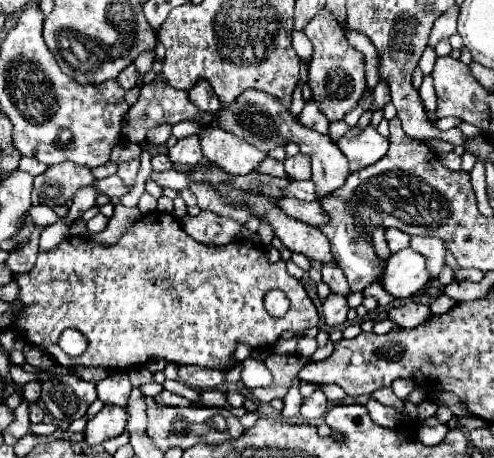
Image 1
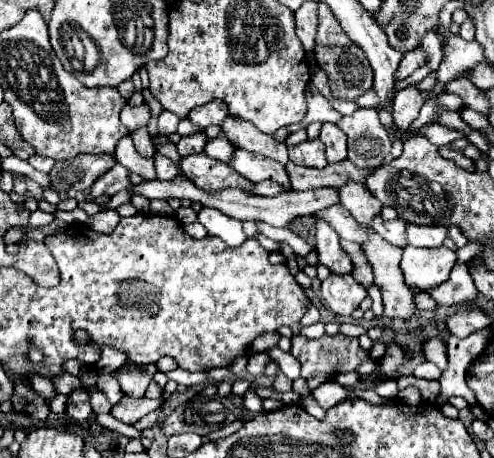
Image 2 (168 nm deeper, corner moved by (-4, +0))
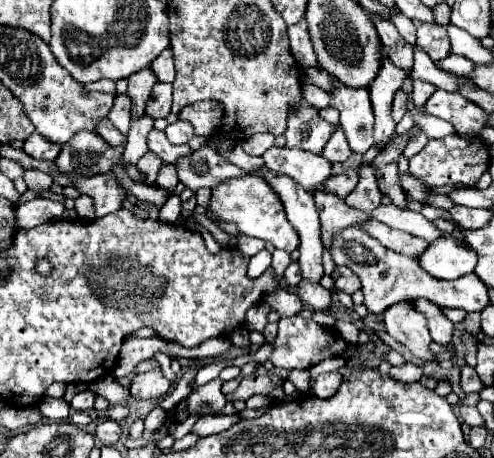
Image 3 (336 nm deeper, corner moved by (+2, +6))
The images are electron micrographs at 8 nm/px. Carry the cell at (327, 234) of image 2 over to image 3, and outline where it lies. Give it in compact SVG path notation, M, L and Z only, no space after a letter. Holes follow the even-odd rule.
M323 191L315 193L315 205L321 219L321 239L325 249L331 249L333 239L339 237L339 233L345 227L351 227L357 221L369 219L365 217L365 213L357 213L357 209L345 205L343 199L337 199L335 195L329 195Z

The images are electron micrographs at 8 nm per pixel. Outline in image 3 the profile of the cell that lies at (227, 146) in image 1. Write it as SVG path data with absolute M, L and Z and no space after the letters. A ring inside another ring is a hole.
M259 167L259 169L253 169L255 175L263 177L269 187L277 193L277 197L281 199L283 207L285 207L285 215L287 215L287 221L295 227L297 235L299 235L299 265L301 265L301 273L303 273L303 279L307 281L313 281L313 283L319 283L319 279L323 277L323 267L321 267L321 255L323 255L323 243L321 243L321 237L319 237L319 219L317 219L317 207L313 203L313 195L309 195L305 189L301 189L301 185L297 185L291 177L283 175L283 173L273 173L271 169L267 167Z

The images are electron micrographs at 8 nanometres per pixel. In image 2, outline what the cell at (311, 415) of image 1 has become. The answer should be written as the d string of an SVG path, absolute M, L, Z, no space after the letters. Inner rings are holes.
M327 381L323 385L319 385L315 391L313 391L313 397L317 399L317 403L323 407L323 409L331 409L335 407L337 403L341 403L343 399L347 399L349 395L349 389L339 385L337 381Z

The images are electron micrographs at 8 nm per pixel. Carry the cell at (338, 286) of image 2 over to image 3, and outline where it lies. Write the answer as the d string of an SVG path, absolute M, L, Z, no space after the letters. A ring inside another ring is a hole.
M335 267L333 279L335 279L335 291L345 291L353 295L355 291L361 289L361 283L357 281L355 273L349 267Z

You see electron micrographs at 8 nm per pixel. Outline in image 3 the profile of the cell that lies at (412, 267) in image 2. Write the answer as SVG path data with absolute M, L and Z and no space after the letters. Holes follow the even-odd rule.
M447 235L429 243L429 247L417 257L417 263L429 275L451 281L461 275L473 273L477 255L473 253L473 249L469 249L469 245Z

